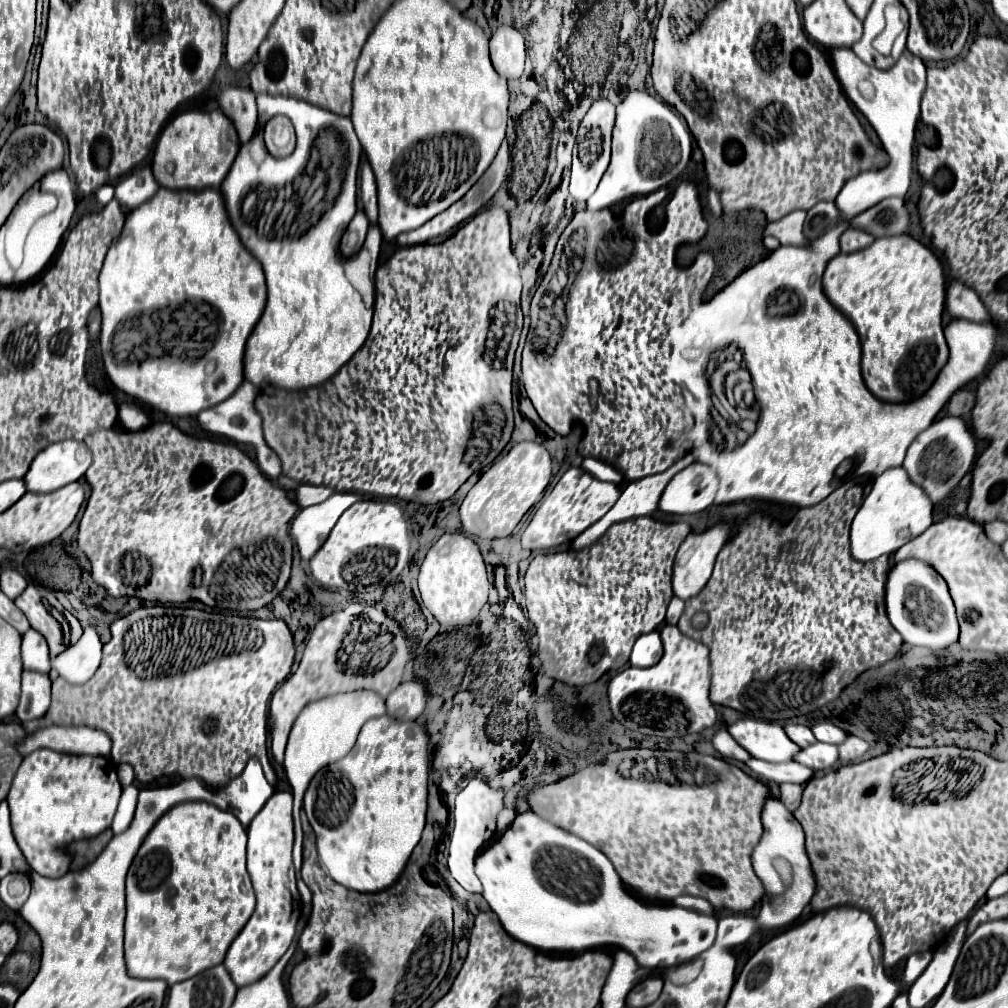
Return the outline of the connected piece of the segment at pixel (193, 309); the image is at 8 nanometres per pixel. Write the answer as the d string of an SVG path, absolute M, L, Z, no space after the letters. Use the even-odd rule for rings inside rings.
M161 188L151 202L141 204L139 208L131 210L126 216L123 232L109 248L107 258L99 273L99 309L103 314L103 324L101 324L101 356L109 380L127 396L149 404L151 408L165 412L167 416L173 418L183 418L183 416L197 416L199 412L223 402L229 398L237 386L243 382L243 350L245 350L245 340L251 334L253 326L261 318L261 312L265 308L267 300L267 290L265 290L265 276L261 264L241 246L241 240L237 232L233 230L223 196L219 190L205 188L205 190L171 190L167 194L167 188Z

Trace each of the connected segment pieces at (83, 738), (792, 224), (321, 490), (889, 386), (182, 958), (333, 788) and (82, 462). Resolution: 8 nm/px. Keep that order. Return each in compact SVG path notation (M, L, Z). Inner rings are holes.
M49 726L29 734L23 744L19 744L21 756L31 754L39 748L51 748L59 752L71 754L95 754L95 756L109 756L113 740L107 732L97 728L81 728L81 726Z
M791 212L789 216L781 218L779 222L767 224L763 236L775 234L783 246L793 244L793 246L805 246L809 240L805 238L801 230L801 220L805 220L805 212Z
M299 484L295 488L295 496L299 506L311 506L311 504L319 504L327 498L331 498L335 494L333 488L329 486L311 486L311 484Z
M893 236L879 238L859 252L837 254L823 272L823 292L839 312L851 318L861 338L863 380L875 398L903 404L921 398L931 388L949 360L949 348L941 324L945 310L944 266L929 248L911 236Z
M183 802L183 804L173 806L169 812L165 812L157 820L157 824L151 828L147 838L143 840L126 876L125 962L129 976L133 976L133 978L161 978L169 984L177 984L177 982L183 982L183 980L197 976L199 972L203 972L207 968L221 964L231 942L237 938L237 934L243 930L243 926L247 924L247 920L251 918L251 914L255 910L255 892L253 892L245 862L247 862L247 830L233 812L219 810L215 804L209 804L209 802Z
M373 718L343 760L315 774L303 808L317 836L319 864L335 882L357 892L381 892L401 876L425 828L427 744L427 732L417 722Z
M61 440L35 456L23 482L29 492L53 492L65 484L77 482L91 464L91 452L85 442Z

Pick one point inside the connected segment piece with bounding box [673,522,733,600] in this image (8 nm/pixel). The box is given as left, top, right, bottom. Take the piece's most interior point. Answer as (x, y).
(694, 563)

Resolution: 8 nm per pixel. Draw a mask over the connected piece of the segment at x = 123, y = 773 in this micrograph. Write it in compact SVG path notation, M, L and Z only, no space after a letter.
M119 764L117 774L119 774L119 782L121 782L123 788L127 788L135 782L135 770L129 764Z

